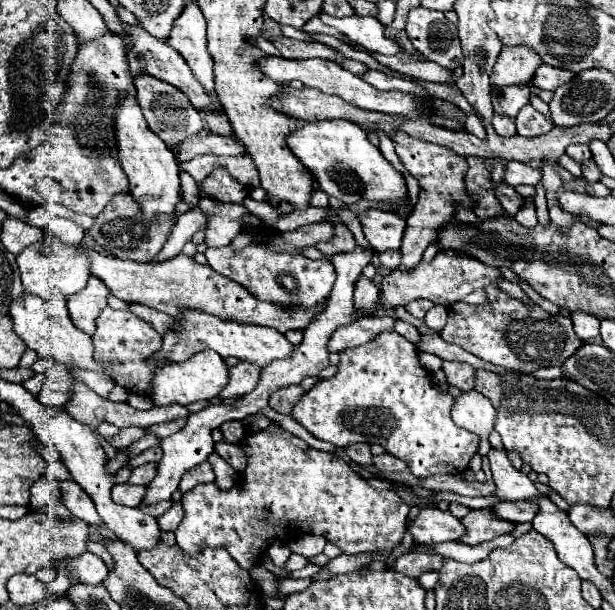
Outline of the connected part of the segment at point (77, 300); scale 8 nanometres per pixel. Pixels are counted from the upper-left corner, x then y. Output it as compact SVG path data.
M91 276L87 286L79 294L67 298L67 310L73 324L89 336L95 332L95 316L107 306L107 294L107 286L103 286L99 278Z

